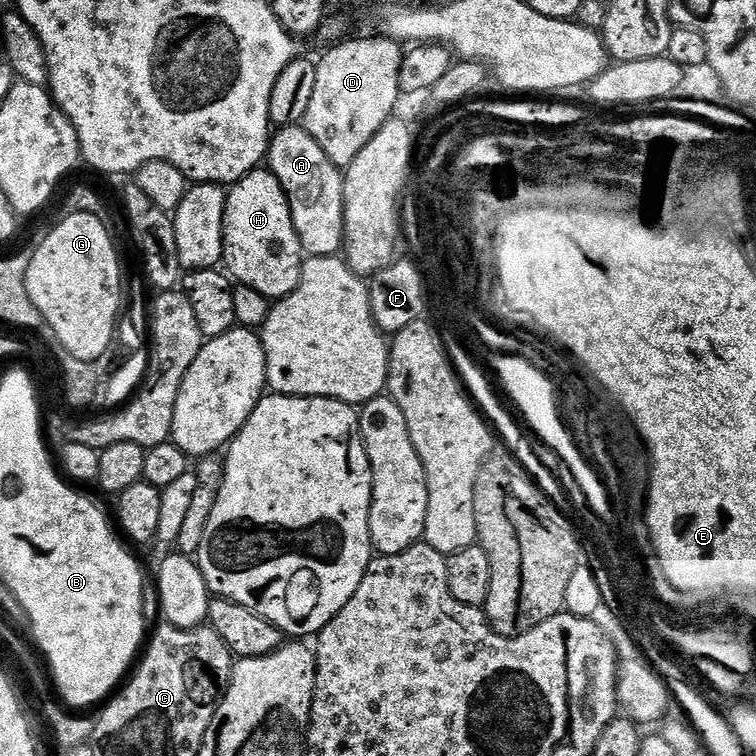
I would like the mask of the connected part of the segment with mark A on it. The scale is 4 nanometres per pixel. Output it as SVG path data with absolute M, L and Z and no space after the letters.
M300 124L285 125L273 133L266 162L291 202L291 216L305 255L337 255L344 242L343 171L330 162L326 152Z

